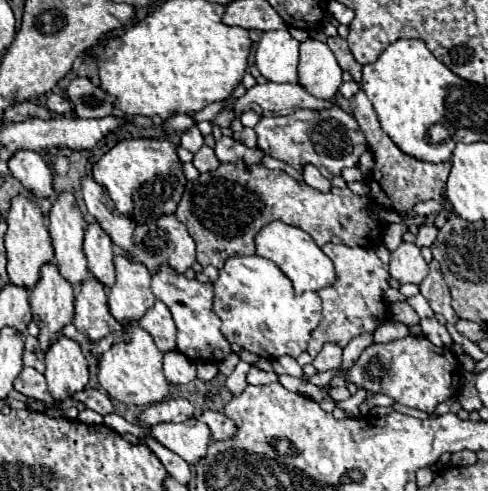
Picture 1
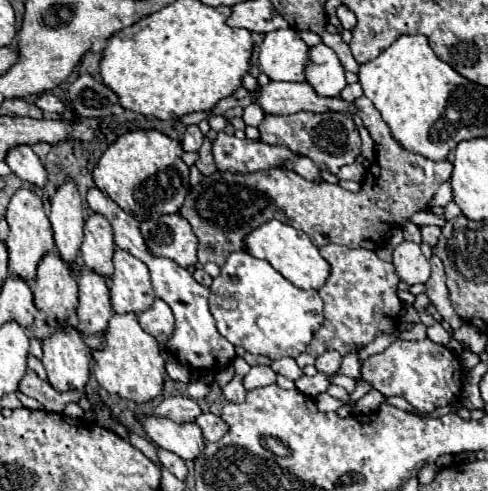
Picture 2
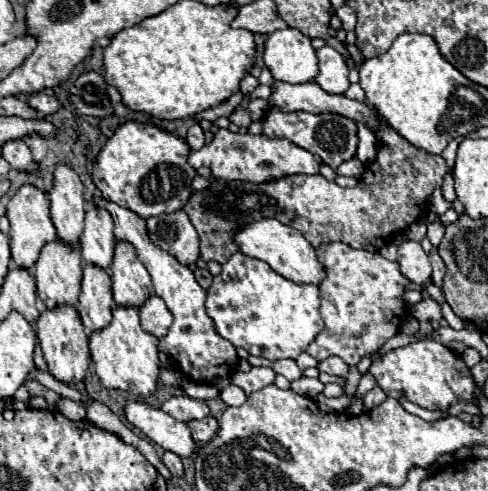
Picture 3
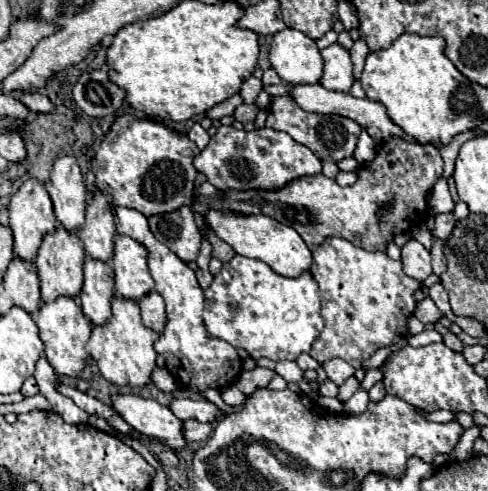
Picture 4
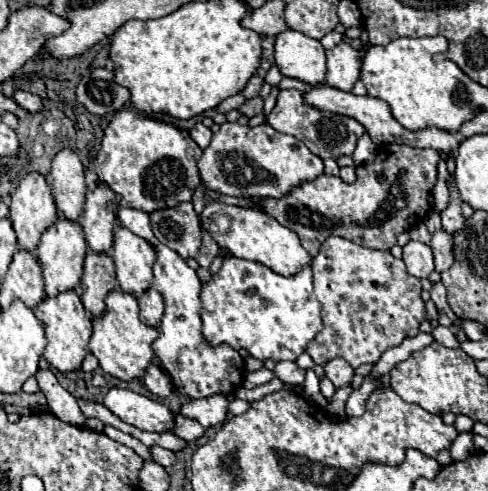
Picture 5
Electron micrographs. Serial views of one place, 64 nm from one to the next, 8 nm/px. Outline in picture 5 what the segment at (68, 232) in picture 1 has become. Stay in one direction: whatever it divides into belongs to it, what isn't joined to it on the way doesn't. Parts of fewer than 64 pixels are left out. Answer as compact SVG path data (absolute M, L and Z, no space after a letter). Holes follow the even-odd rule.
M62 148L52 160L52 192L60 214L70 220L78 220L84 208L86 184L84 184L84 166L80 156L72 148Z

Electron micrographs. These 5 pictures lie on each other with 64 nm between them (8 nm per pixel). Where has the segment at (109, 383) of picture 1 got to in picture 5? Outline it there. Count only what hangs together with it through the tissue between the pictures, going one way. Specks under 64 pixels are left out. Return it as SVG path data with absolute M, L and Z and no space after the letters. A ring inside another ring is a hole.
M112 290L106 298L106 312L102 316L94 316L94 334L90 338L90 352L98 358L100 368L104 374L110 374L118 380L134 380L142 378L144 370L148 368L154 352L150 348L152 340L158 336L158 328L152 328L138 318L138 302L136 296L124 290Z

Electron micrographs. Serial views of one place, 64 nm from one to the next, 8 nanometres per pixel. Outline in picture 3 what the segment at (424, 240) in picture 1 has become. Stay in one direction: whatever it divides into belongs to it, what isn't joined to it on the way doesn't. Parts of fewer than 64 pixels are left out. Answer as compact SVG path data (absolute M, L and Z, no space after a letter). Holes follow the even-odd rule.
M430 222L428 224L428 238L430 238L430 242L432 242L432 246L438 246L440 244L440 240L444 238L444 234L446 234L446 226L442 224L442 222Z

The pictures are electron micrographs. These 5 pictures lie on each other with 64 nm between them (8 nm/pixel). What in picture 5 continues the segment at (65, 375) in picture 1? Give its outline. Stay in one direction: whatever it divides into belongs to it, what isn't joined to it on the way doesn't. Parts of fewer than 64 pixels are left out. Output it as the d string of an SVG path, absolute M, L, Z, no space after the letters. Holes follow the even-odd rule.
M66 290L66 292L60 292L54 298L44 298L34 308L34 312L46 326L46 340L48 340L48 344L46 344L46 350L44 350L44 358L54 368L58 368L60 372L78 370L82 360L84 360L84 356L86 356L88 340L92 336L92 316L84 310L78 292L76 290Z

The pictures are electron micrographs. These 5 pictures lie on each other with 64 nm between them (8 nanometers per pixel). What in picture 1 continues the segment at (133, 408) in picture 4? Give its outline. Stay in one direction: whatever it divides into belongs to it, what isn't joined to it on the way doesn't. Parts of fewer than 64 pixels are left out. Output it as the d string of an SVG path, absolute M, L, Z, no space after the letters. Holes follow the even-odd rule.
M196 418L180 424L160 422L150 428L150 434L154 440L158 440L168 450L176 452L188 464L196 464L196 460L204 458L210 444L208 426Z

